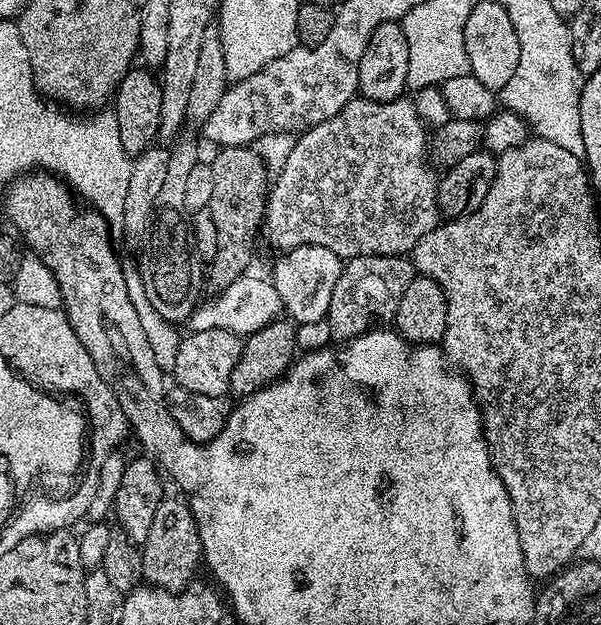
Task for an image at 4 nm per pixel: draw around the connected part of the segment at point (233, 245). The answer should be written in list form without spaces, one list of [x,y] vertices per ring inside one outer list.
[[[228,145],[220,148],[215,161],[210,162],[213,171],[213,199],[210,211],[213,223],[217,223],[217,255],[209,262],[211,281],[221,290],[244,276],[251,265],[251,252],[255,249],[255,236],[264,228],[269,192],[269,170],[262,155],[245,145]]]

